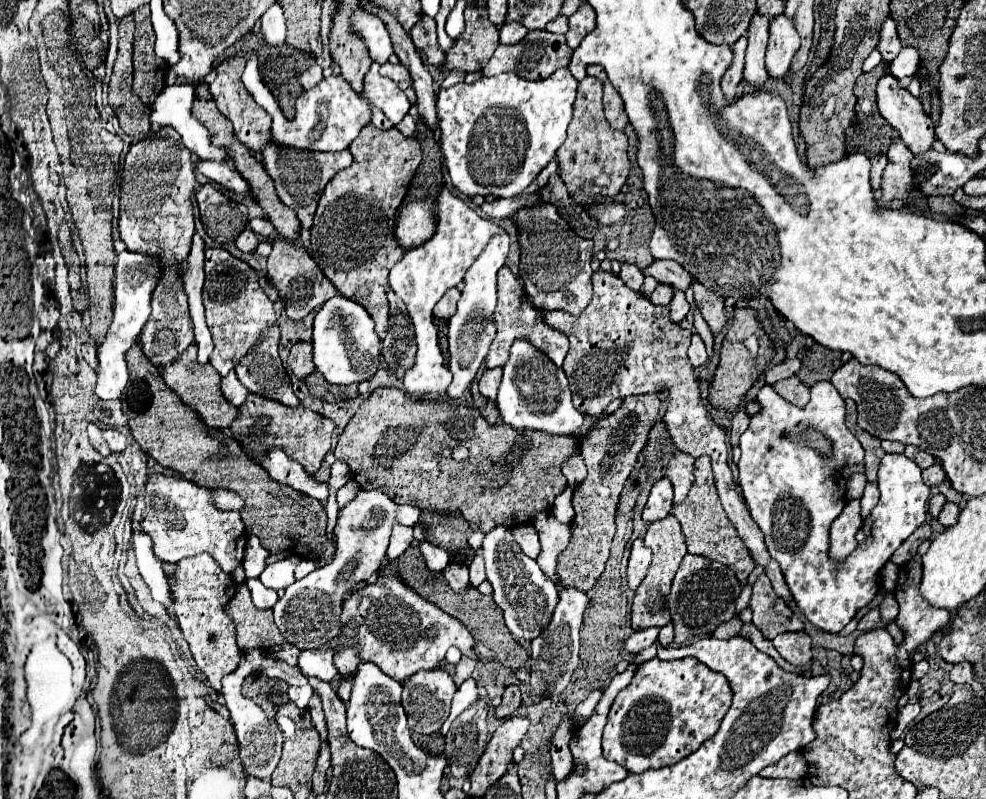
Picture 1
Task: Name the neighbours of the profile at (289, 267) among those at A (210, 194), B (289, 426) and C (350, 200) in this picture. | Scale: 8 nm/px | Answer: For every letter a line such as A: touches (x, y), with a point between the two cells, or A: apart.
A: apart
B: apart
C: touches (324, 274)

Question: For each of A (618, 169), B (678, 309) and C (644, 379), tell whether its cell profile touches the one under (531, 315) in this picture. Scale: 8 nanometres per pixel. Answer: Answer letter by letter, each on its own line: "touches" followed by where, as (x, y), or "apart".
A: apart
B: apart
C: touches (562, 332)

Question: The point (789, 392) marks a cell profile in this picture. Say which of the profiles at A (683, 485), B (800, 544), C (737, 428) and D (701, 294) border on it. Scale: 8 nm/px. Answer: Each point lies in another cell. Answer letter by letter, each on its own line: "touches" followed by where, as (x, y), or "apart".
A: apart
B: touches (788, 400)
C: apart
D: apart

